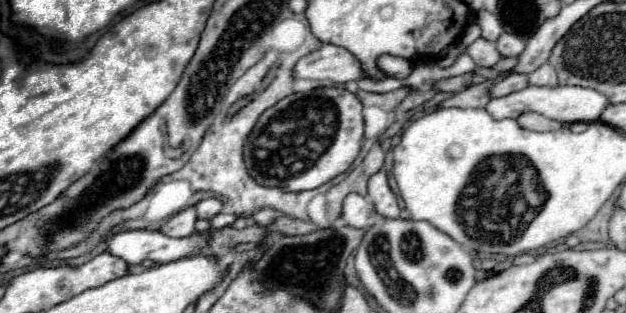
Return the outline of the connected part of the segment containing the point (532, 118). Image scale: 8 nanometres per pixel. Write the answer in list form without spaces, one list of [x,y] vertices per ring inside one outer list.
[[[521,114],[521,118],[517,118],[519,126],[521,128],[527,128],[527,130],[535,130],[535,132],[547,132],[547,130],[559,130],[563,124],[557,122],[557,120],[549,120],[541,114]]]

